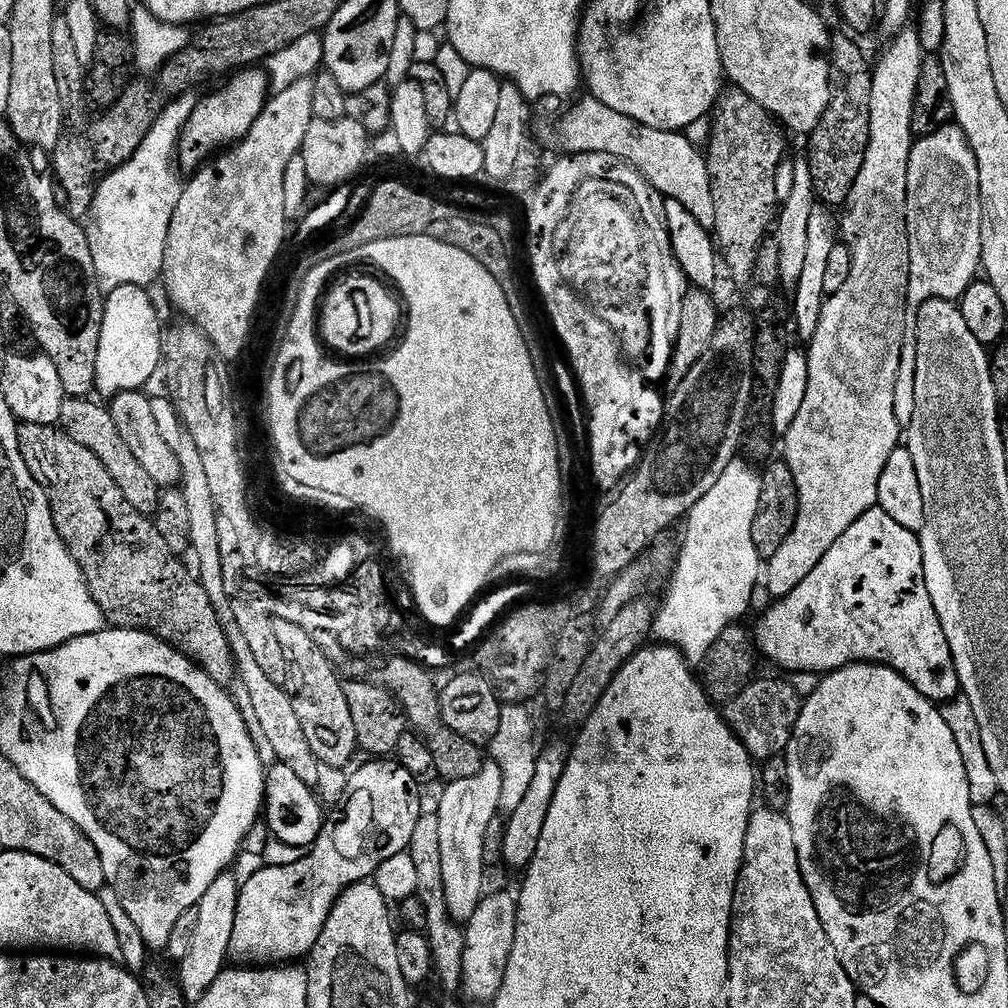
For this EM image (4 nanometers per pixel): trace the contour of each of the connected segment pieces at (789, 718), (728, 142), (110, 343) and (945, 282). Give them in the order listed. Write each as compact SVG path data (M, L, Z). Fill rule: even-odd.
M755 679L742 694L725 705L722 715L732 732L742 742L753 761L764 764L781 757L796 732L797 720L803 708L801 695L789 681Z
M735 86L727 87L721 93L713 108L712 119L712 132L705 151L707 173L710 174L710 186L714 199L715 226L712 232L721 259L723 263L725 260L733 280L738 284L748 282L750 284L755 277L758 250L767 239L778 214L780 175L781 168L787 159L786 138L788 136L774 116Z
M118 286L118 290L107 293L102 318L102 338L98 342L98 366L96 367L95 391L105 398L111 398L119 392L139 392L144 383L155 374L162 364L162 328L156 317L156 308L148 297L148 288L138 286Z
M951 124L940 128L932 135L919 137L912 146L910 163L907 166L907 237L910 241L910 286L908 287L908 311L915 314L930 300L957 301L966 289L977 279L981 271L982 250L982 206L981 186L979 185L978 162L973 151L970 150L968 139L959 125Z

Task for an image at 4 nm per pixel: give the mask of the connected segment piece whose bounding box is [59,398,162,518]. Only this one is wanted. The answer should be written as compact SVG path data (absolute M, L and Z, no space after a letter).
M92 398L65 399L59 427L63 428L70 438L74 438L74 442L78 442L78 446L86 446L86 450L93 452L98 458L98 462L102 462L102 466L106 466L106 470L114 478L118 490L122 490L122 494L126 494L126 502L130 502L130 506L134 506L134 510L138 510L149 518L155 517L159 510L161 485L156 484L154 478L150 478L150 474L146 474L146 470L139 464L138 458L134 458L134 454L130 454L130 446L126 446L126 442L122 442L122 433L119 432L118 426L114 426L111 411L105 405L103 408L94 401L95 399Z

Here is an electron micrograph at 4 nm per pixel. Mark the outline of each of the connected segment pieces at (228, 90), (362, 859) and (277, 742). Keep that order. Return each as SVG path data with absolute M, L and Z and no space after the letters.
M249 66L237 71L229 80L232 81L225 88L210 93L205 100L197 103L180 132L178 164L185 173L195 173L213 154L238 144L264 112L264 106L270 99L270 84L259 67Z
M372 758L367 761L355 773L354 771L348 777L348 785L346 786L346 794L342 798L340 804L335 805L334 810L327 813L322 830L318 834L318 838L308 849L308 853L301 861L293 862L289 865L274 865L272 867L261 867L253 871L252 875L240 885L240 897L238 898L238 910L234 914L234 934L230 934L230 950L228 951L229 961L236 966L284 966L289 962L296 962L301 958L307 957L312 951L315 943L318 942L319 935L322 934L323 927L326 926L327 919L330 918L332 907L339 900L339 896L343 892L355 884L364 881L371 881L375 877L376 872L382 866L382 862L386 862L386 858L394 858L394 854L402 854L408 851L408 844L411 841L411 835L414 834L414 828L418 825L419 818L422 815L420 808L420 796L418 785L410 772L403 768L392 758Z
M234 626L232 636L234 639L232 654L236 659L238 678L239 680L241 678L241 687L246 690L250 697L250 710L258 719L261 732L266 735L269 746L276 752L277 761L288 766L302 782L305 782L314 790L318 784L320 761L313 754L313 750L310 749L310 742L306 739L302 722L299 721L297 711L294 710L291 693L283 685L272 682L263 673L262 666L255 659L241 627Z

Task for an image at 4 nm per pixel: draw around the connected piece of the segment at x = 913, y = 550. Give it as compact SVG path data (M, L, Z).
M878 506L871 508L866 514L862 514L862 518L858 518L858 522L854 522L854 526L850 526L850 530L846 530L846 534L842 534L842 538L838 538L838 542L834 542L834 546L830 546L826 558L822 558L822 562L818 562L818 566L814 566L814 570L810 570L810 574L806 574L806 578L802 578L802 582L798 582L798 586L794 586L794 590L788 596L779 597L773 604L776 605L761 618L756 632L754 628L754 639L759 655L763 659L765 656L770 663L785 668L788 674L799 672L827 674L851 664L882 664L886 668L894 669L902 678L906 678L906 682L913 684L927 700L931 700L937 706L943 706L961 695L958 670L954 666L954 658L950 654L950 642L946 642L942 622L938 622L934 602L930 602L930 590L926 590L920 537L917 533L906 530L906 526L898 526L898 522L894 522L894 518L890 518L890 514L886 514L886 510L882 510Z

